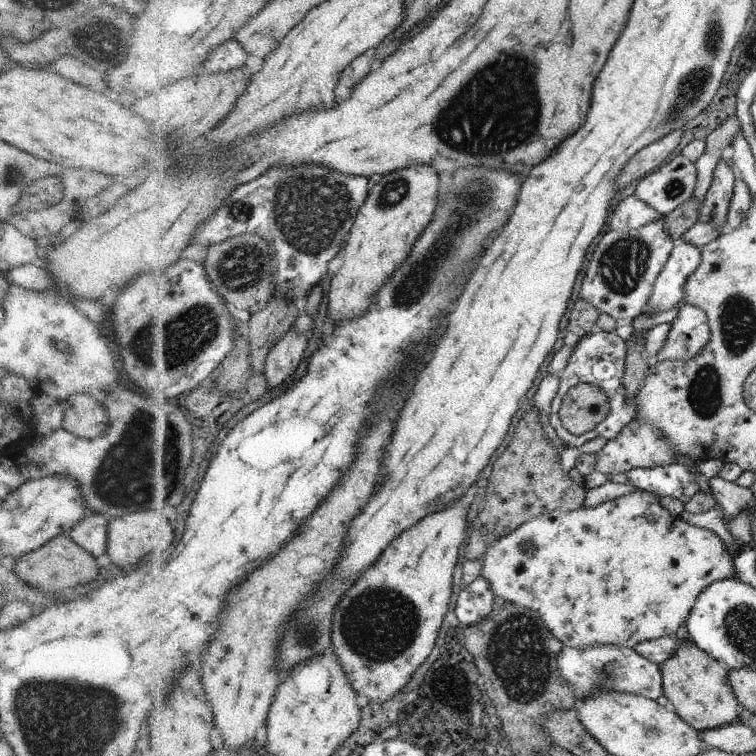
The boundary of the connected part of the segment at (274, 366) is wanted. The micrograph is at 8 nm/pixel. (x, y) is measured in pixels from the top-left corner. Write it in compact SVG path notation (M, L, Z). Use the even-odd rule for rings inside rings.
M290 330L273 346L267 357L268 386L280 386L292 374L298 372L302 360L306 358L306 350L310 346L310 338L298 330Z

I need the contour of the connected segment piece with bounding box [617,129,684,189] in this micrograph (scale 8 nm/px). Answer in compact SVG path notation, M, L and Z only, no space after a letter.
M678 129L670 132L661 140L639 151L637 155L629 161L629 164L625 168L626 172L620 176L620 180L618 180L617 183L619 189L623 189L628 182L634 182L634 180L642 178L642 176L648 174L648 172L652 173L652 170L658 168L672 152L676 152L683 131L684 129Z

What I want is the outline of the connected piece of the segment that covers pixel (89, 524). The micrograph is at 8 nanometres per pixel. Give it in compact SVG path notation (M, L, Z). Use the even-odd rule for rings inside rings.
M102 513L87 515L78 527L66 534L71 542L86 550L92 557L104 555L107 550L107 525L110 519Z

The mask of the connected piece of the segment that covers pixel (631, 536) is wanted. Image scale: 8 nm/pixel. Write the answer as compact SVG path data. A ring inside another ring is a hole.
M636 492L615 500L608 500L594 508L580 508L574 511L563 512L561 509L543 513L534 519L527 520L512 533L500 537L483 556L484 568L481 576L489 581L495 597L502 598L512 605L536 612L550 633L564 646L586 649L594 645L617 645L622 647L637 647L639 643L659 637L674 636L680 626L685 626L690 612L697 603L698 596L712 584L725 579L732 579L737 572L734 568L732 555L726 552L720 538L710 530L692 526L682 518L672 518L664 512L656 518L656 498L647 492Z

